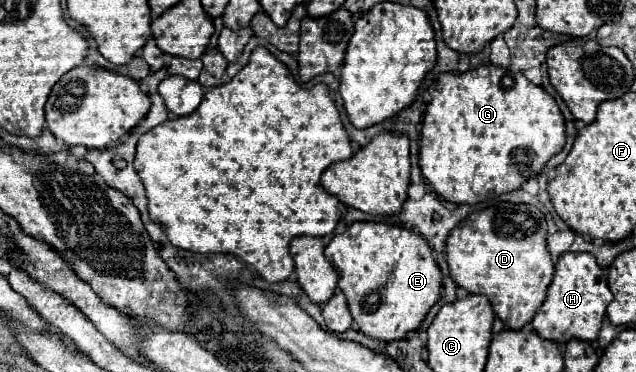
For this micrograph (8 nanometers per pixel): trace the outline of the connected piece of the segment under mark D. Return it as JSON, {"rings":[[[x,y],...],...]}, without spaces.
{"rings":[[[501,202],[471,212],[447,238],[445,252],[453,282],[469,294],[485,294],[493,312],[511,330],[531,322],[553,278],[553,262],[547,250],[547,220],[533,204]]]}

